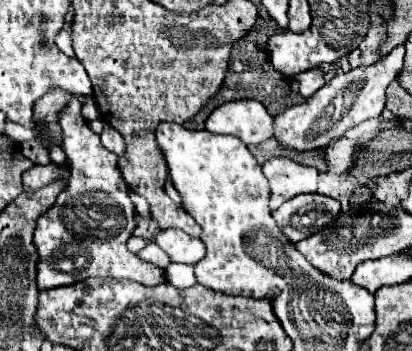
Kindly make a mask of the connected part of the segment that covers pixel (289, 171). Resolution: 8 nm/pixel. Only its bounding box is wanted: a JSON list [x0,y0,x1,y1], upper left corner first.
[262,156,318,210]

